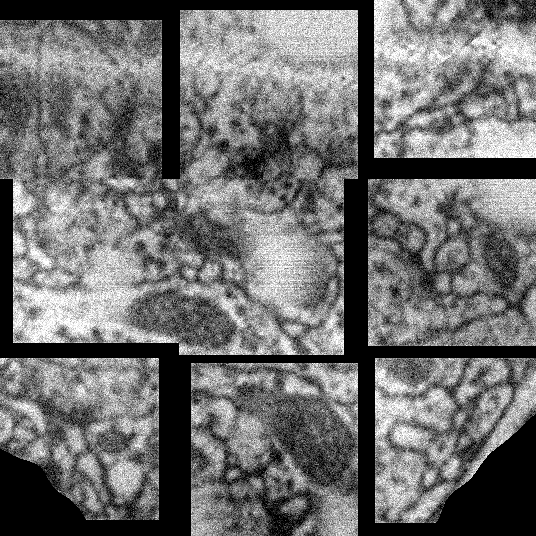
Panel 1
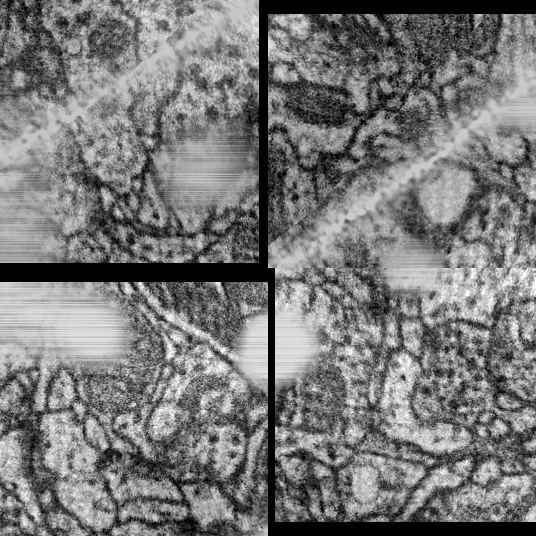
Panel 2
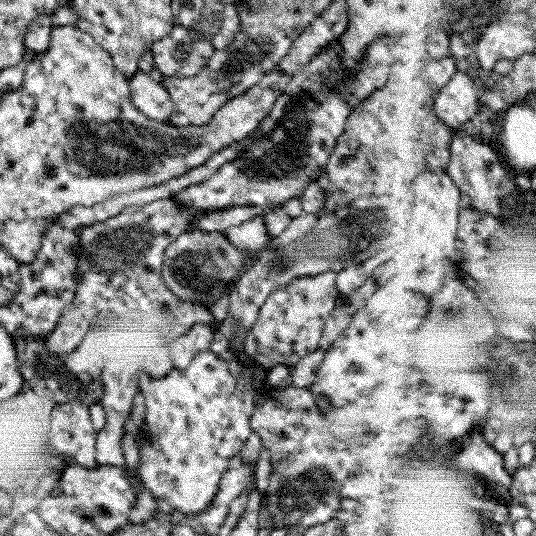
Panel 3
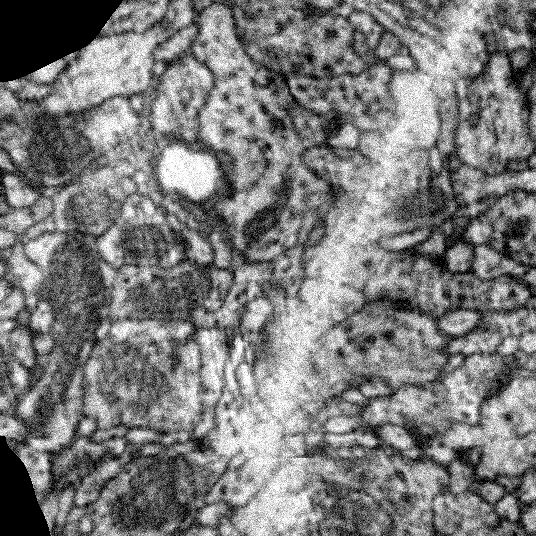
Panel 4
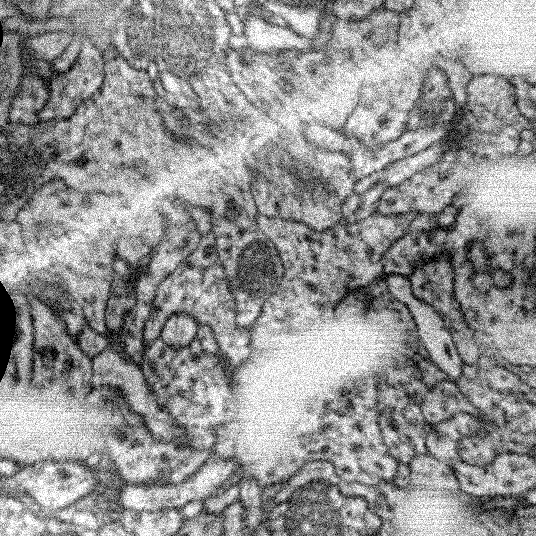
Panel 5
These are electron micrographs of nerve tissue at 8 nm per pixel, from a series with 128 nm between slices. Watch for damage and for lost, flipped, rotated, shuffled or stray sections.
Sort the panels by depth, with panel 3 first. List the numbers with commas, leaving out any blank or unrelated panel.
3, 1, 5, 2, 4

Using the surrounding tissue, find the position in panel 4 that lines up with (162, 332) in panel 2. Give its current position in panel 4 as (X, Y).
(115, 464)

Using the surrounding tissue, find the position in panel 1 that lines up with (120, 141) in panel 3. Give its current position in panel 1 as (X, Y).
(299, 437)

